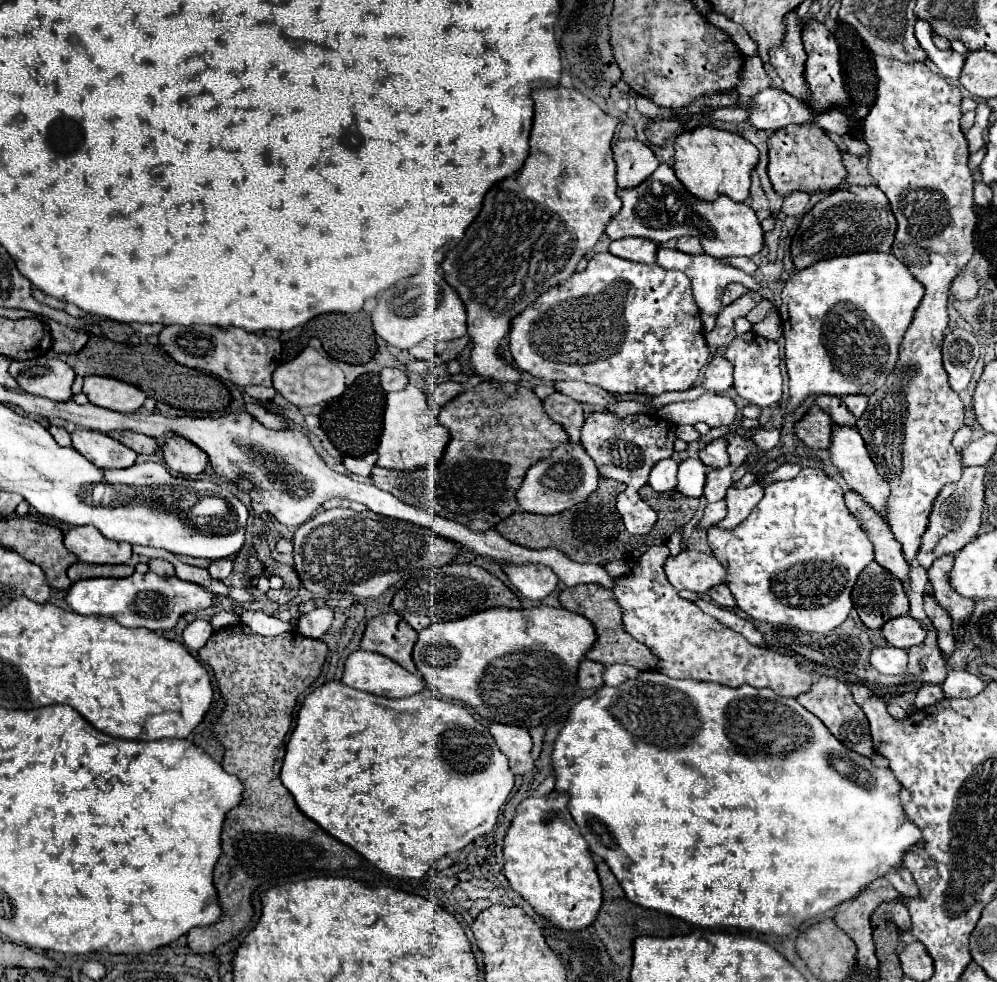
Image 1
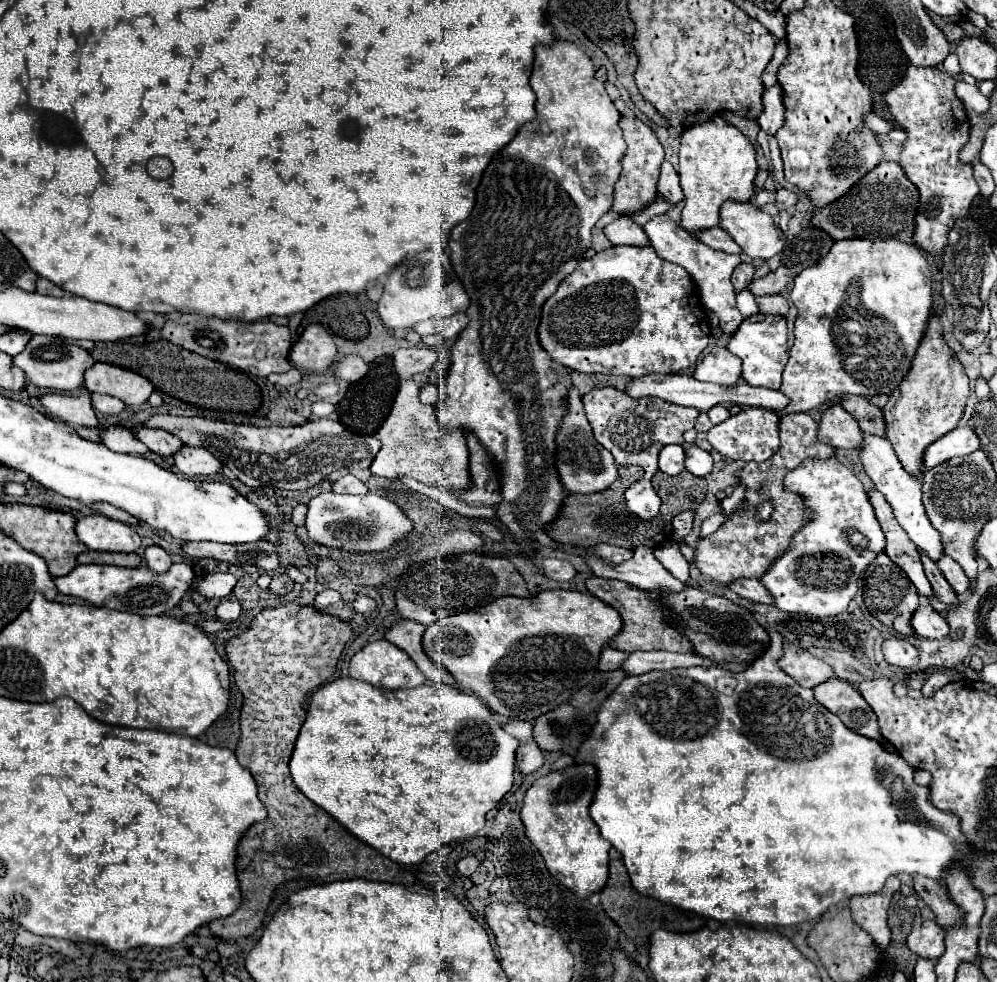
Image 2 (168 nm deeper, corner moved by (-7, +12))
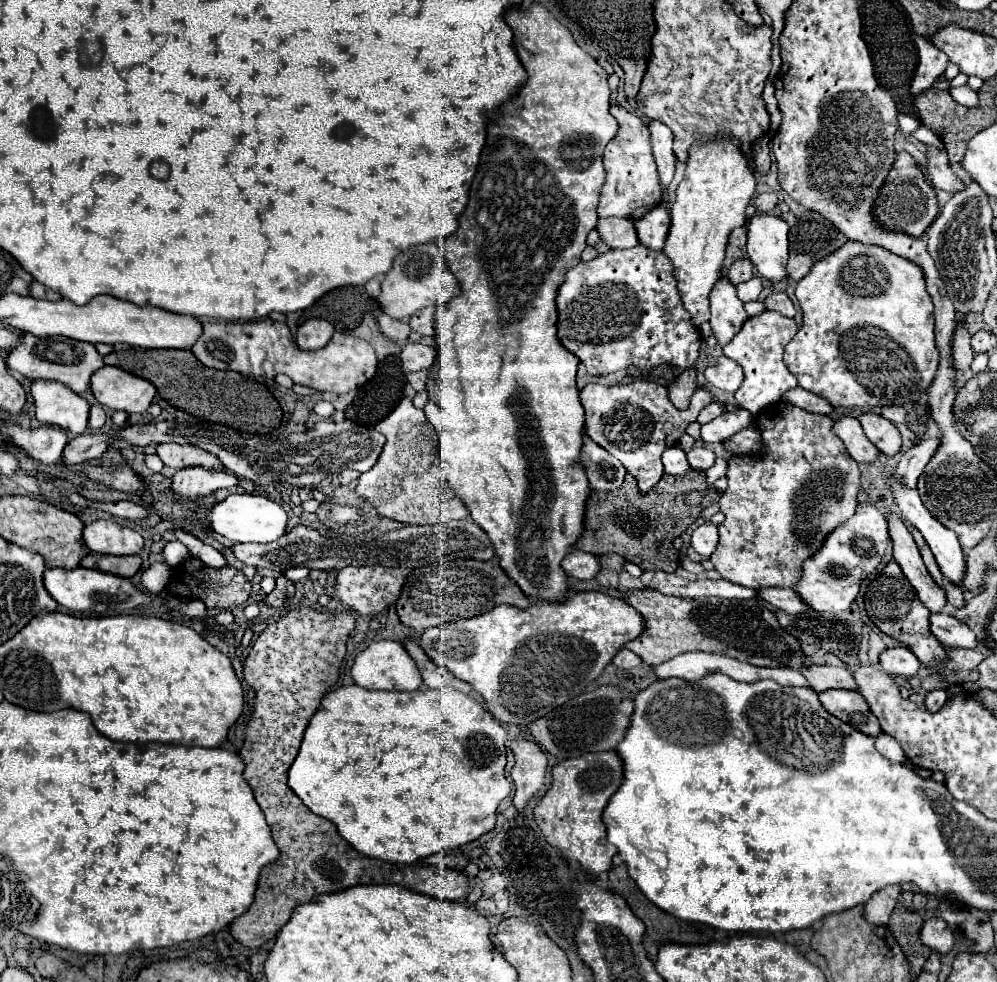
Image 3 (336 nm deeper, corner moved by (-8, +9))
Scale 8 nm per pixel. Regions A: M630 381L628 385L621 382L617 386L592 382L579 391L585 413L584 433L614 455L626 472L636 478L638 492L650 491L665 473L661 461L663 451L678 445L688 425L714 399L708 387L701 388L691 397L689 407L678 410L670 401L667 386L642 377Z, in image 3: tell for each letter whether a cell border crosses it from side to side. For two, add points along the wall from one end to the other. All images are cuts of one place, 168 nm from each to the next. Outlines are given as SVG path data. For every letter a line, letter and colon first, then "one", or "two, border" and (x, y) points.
A: one

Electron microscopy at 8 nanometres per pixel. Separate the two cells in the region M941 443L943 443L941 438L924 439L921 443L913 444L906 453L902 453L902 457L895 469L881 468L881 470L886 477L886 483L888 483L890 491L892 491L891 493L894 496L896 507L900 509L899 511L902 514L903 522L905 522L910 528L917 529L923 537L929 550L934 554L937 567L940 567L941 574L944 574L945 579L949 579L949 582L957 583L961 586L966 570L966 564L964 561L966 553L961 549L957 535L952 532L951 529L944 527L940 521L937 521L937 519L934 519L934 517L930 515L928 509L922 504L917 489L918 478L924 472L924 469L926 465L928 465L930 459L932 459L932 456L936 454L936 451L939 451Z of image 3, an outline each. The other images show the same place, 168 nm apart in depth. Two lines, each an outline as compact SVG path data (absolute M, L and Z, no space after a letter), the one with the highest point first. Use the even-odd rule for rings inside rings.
M941 438L924 439L921 443L913 444L906 453L902 453L895 467L898 480L907 484L907 487L917 488L918 478L924 472L932 456L939 451L941 443L943 443Z
M881 468L881 470L886 477L886 483L888 483L890 491L892 491L891 493L894 496L896 507L900 509L899 511L902 514L901 516L903 522L905 522L905 524L907 524L910 528L917 529L923 537L923 540L927 543L929 550L931 550L932 554L934 554L937 567L940 567L941 574L944 574L945 579L949 579L949 582L957 583L961 586L966 570L966 564L964 561L966 553L963 552L963 549L961 549L957 535L952 532L951 529L944 527L940 521L937 521L937 519L934 519L934 517L930 515L928 509L926 509L924 504L922 504L917 488L907 487L907 484L898 480L896 476L896 468Z

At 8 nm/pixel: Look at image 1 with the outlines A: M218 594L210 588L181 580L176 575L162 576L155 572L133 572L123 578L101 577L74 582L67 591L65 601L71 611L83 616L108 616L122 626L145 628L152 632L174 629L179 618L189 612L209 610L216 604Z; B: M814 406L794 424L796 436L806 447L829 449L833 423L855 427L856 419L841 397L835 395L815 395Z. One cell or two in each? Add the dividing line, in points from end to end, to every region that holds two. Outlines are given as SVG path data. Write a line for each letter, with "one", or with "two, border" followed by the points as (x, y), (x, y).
A: one
B: two, border (815, 405), (818, 405), (833, 422)

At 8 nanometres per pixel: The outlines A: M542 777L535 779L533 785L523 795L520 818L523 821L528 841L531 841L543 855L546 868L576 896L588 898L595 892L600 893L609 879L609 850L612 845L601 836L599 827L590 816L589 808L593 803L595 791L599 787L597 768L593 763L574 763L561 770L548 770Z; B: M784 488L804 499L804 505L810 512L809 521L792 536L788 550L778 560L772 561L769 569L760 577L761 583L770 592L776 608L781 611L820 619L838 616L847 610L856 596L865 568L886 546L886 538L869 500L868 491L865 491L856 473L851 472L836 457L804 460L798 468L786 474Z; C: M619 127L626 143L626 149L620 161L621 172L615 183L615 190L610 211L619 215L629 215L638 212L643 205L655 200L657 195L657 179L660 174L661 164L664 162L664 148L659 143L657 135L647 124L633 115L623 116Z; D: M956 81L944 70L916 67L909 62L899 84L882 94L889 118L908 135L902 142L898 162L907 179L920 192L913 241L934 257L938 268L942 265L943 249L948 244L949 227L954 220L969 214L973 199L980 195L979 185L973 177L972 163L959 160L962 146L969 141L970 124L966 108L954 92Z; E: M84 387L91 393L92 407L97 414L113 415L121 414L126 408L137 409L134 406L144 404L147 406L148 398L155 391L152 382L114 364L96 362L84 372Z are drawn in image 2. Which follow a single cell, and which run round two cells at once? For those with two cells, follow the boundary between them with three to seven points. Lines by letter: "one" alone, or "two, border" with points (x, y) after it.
A: one
B: one
C: one
D: one
E: two, border (91, 393), (97, 392), (114, 396), (127, 407)

